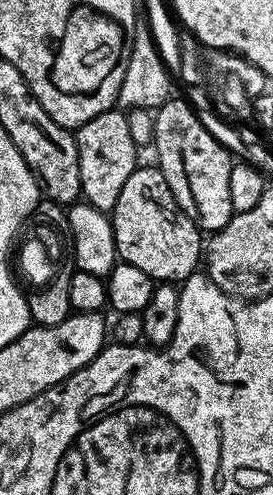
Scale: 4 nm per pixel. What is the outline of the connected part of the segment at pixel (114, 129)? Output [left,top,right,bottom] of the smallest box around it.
[77,109,140,212]

